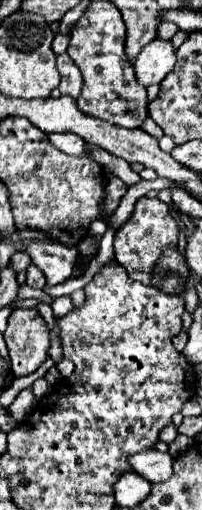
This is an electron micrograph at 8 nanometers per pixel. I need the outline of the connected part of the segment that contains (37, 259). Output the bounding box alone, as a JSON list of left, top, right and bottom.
[26,240,78,286]

